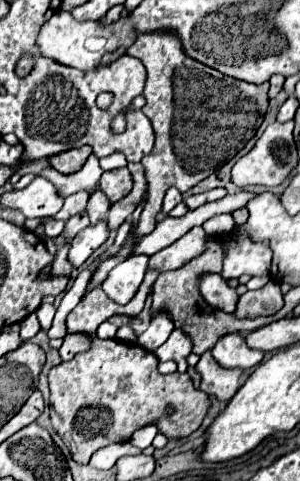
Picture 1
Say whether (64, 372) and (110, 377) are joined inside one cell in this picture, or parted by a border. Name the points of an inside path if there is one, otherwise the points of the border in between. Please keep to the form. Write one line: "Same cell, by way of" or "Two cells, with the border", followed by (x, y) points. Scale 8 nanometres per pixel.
Same cell, by way of (85, 373)

